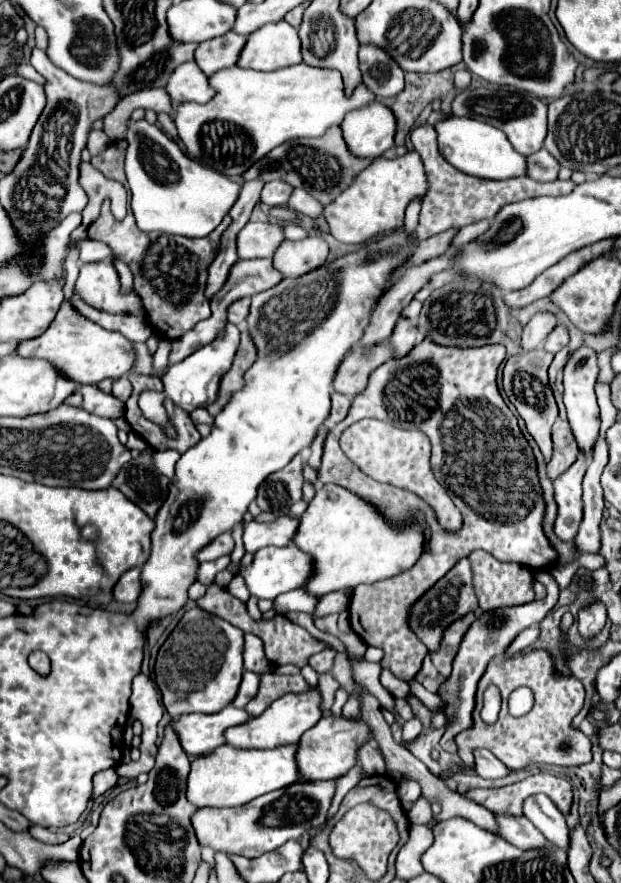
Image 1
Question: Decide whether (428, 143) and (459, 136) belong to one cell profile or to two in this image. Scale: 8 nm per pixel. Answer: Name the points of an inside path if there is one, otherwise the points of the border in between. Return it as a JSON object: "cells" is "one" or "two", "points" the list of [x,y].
{"cells":"two","points":[[434,123],[440,152],[458,170],[470,176],[495,181],[509,180],[510,178],[527,175]]}

